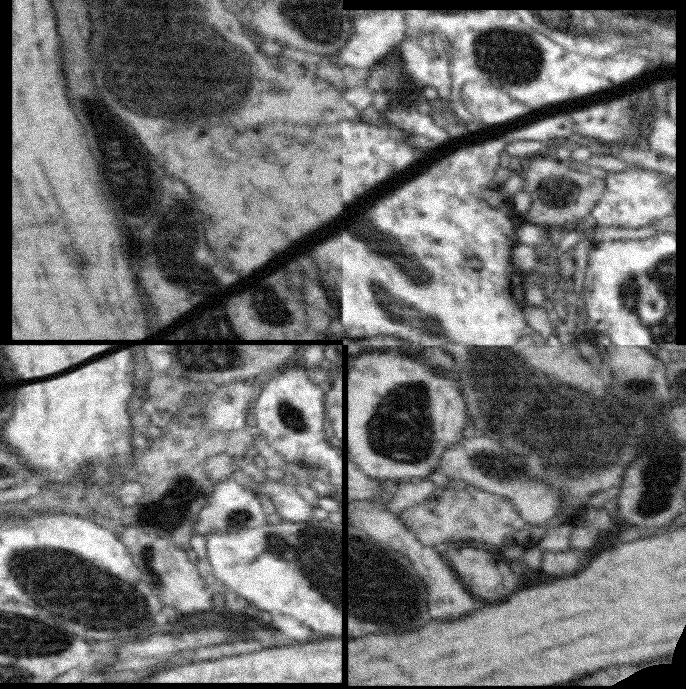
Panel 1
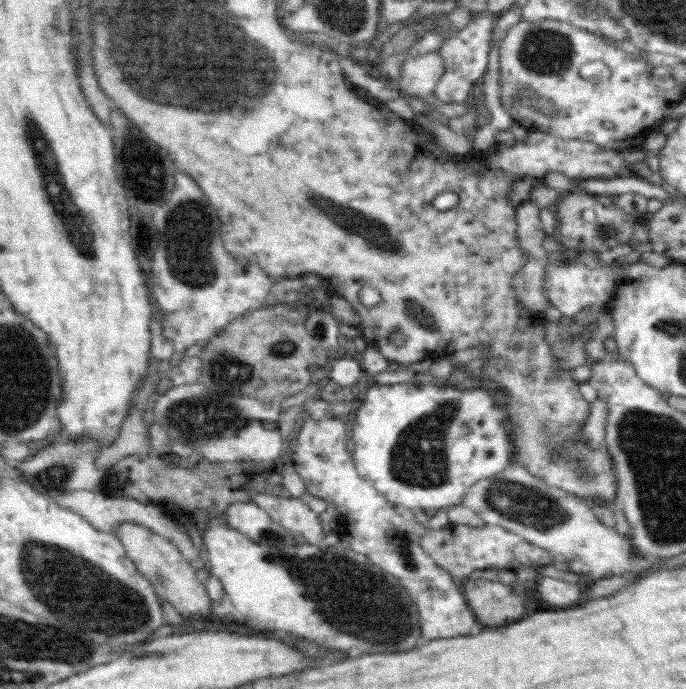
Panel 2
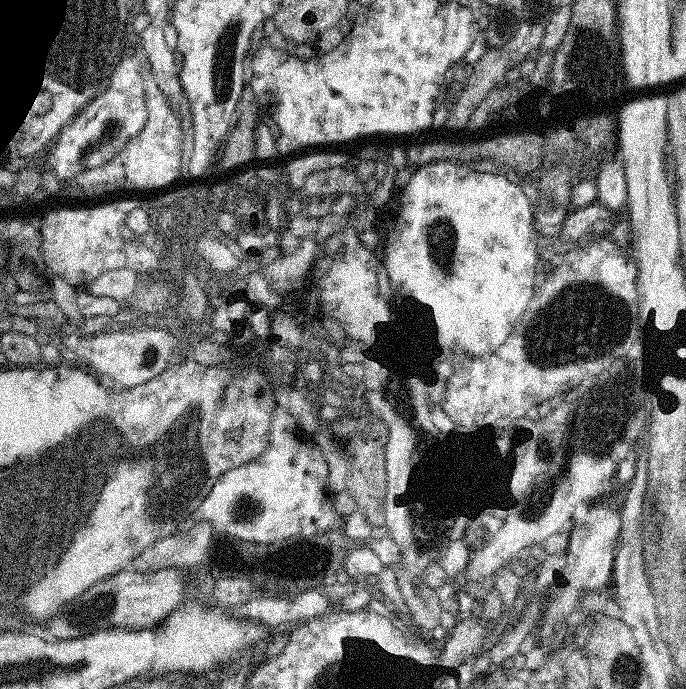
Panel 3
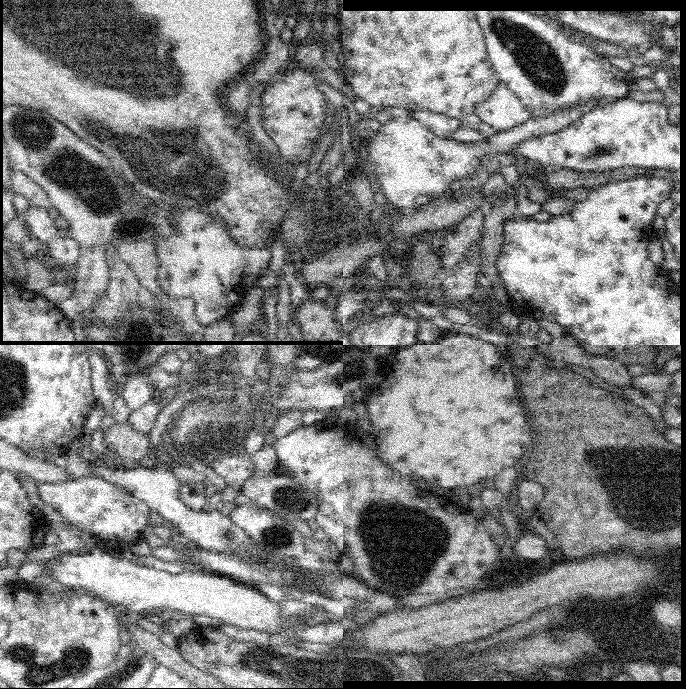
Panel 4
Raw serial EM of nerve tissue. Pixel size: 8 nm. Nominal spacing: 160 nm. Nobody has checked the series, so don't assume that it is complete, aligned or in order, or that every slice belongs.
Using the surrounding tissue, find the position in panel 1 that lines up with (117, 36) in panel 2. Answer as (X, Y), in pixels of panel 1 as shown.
(91, 49)

